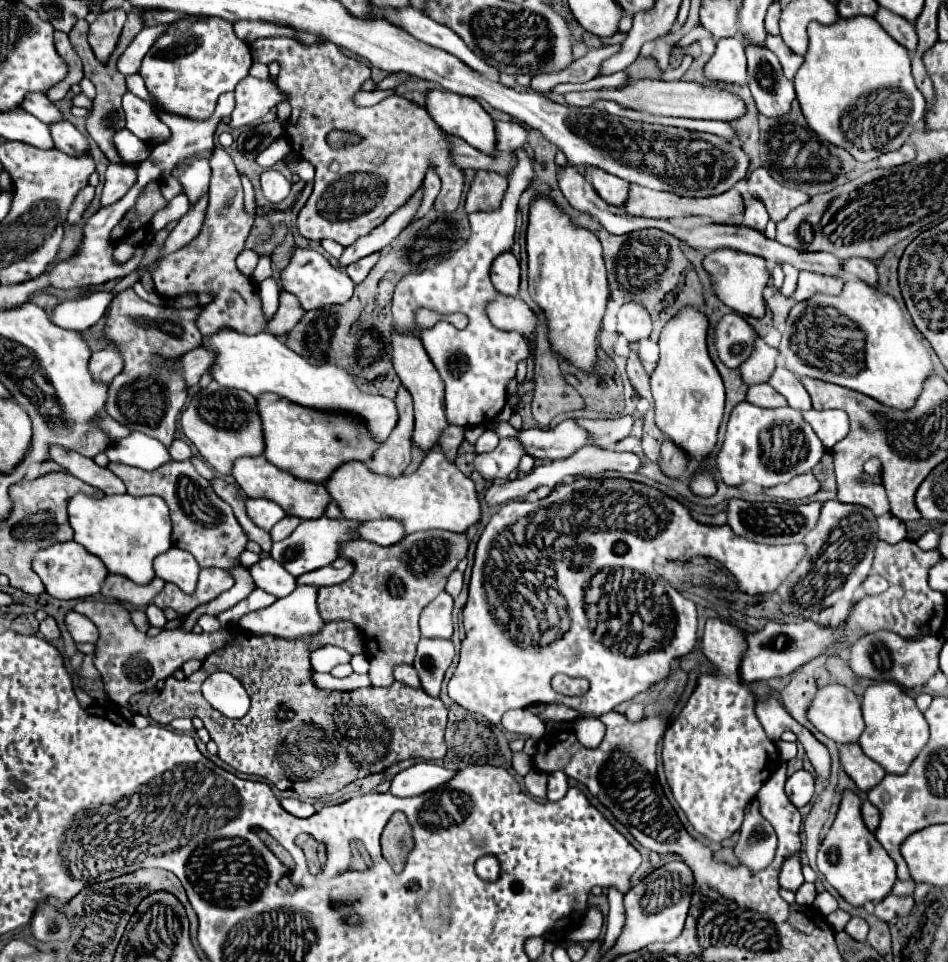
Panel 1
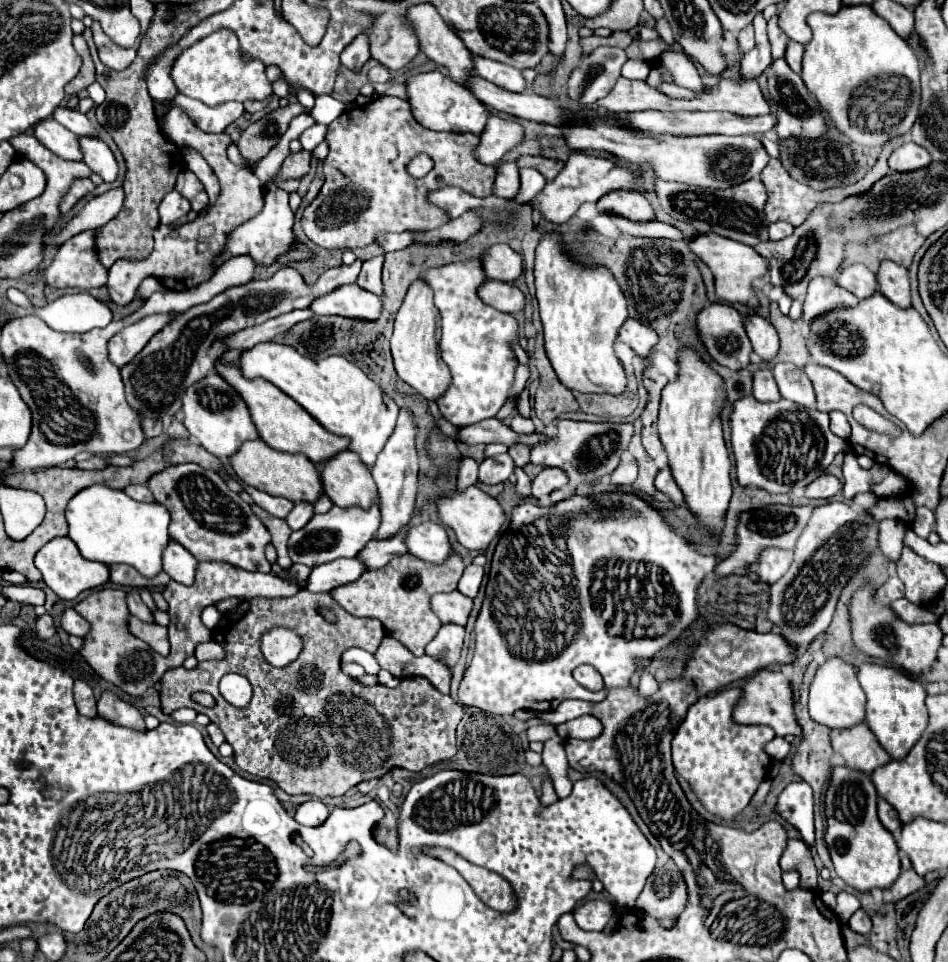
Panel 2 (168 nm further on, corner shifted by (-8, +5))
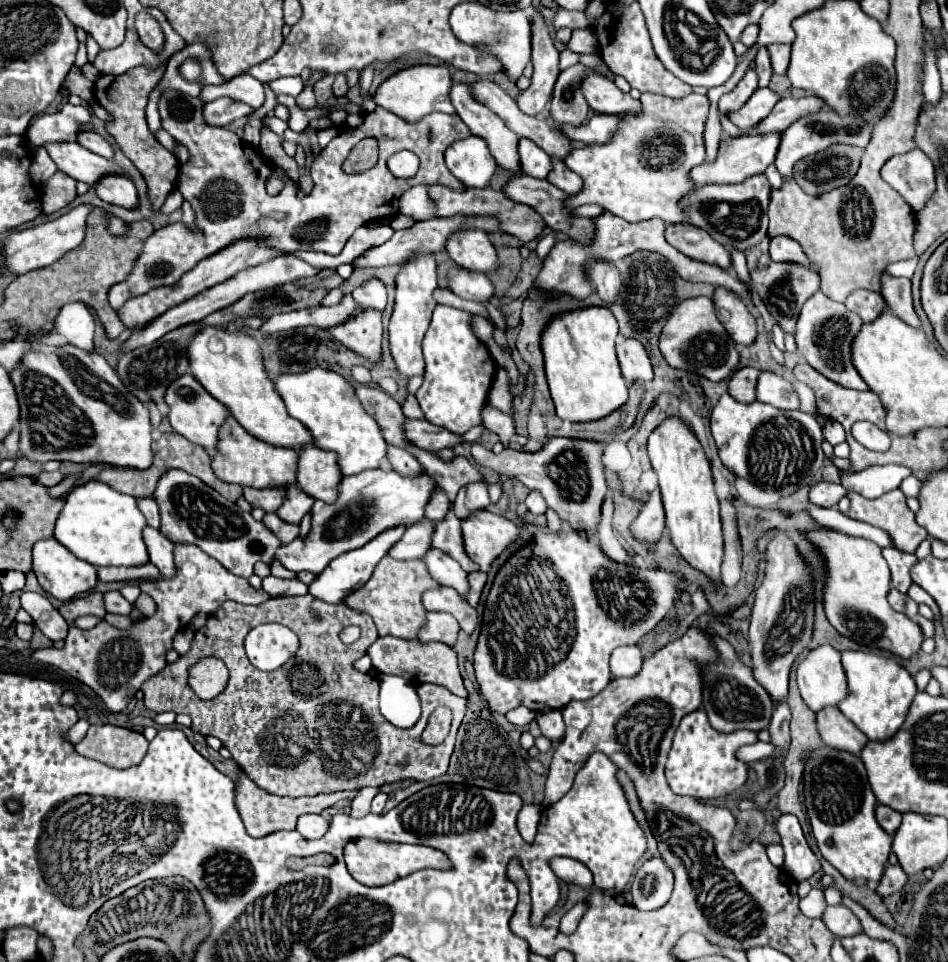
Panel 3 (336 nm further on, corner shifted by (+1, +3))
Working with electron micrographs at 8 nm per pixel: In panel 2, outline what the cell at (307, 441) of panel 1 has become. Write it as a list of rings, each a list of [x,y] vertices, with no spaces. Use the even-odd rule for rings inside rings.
[[[216,364],[216,370],[246,400],[246,404],[250,408],[250,414],[252,414],[252,420],[254,420],[254,424],[260,432],[260,438],[270,448],[274,448],[278,452],[286,452],[286,454],[304,454],[316,466],[328,462],[338,452],[348,450],[350,440],[346,440],[346,436],[336,436],[336,434],[328,432],[324,426],[318,424],[318,420],[314,420],[300,404],[296,404],[288,394],[284,394],[272,382],[266,382],[262,378],[246,380],[242,376],[242,372],[238,370],[238,366],[220,366],[220,364]]]

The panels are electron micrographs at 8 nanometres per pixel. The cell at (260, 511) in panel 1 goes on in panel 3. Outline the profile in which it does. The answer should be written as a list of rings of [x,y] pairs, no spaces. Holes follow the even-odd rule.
[[[245,488],[243,496],[253,508],[263,508],[265,512],[275,512],[285,498],[285,488],[261,488],[261,490]]]

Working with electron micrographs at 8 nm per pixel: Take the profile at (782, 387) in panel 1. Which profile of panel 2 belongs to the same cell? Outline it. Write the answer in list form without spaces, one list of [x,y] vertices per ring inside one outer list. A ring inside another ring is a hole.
[[[776,364],[772,368],[772,374],[778,382],[782,398],[794,400],[796,404],[802,404],[804,408],[816,408],[814,388],[812,388],[808,376],[798,366],[794,366],[794,364]]]

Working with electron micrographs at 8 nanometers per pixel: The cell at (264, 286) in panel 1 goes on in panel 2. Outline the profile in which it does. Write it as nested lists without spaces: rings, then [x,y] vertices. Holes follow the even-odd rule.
[[[262,342],[240,354],[238,368],[248,380],[264,378],[294,398],[306,412],[310,412],[326,430],[338,436],[350,438],[350,450],[358,452],[362,462],[370,468],[392,436],[398,404],[356,364],[342,356],[330,356],[324,360],[312,360],[290,348],[288,344]]]

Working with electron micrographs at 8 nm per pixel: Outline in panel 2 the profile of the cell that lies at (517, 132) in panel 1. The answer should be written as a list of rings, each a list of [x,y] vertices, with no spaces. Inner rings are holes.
[[[492,114],[486,122],[486,128],[480,136],[480,144],[476,148],[476,158],[482,164],[496,166],[500,158],[518,146],[524,140],[524,128],[514,118],[502,118]]]

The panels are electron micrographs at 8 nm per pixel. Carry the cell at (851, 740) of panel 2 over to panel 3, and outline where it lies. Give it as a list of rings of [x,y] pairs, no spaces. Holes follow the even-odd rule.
[[[825,708],[817,712],[817,730],[821,740],[837,750],[849,750],[853,754],[859,754],[863,746],[869,742],[849,718],[841,714],[837,708]]]

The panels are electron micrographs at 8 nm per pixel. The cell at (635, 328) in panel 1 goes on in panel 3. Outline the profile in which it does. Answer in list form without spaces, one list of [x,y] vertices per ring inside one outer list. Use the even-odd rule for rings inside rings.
[[[621,338],[617,342],[617,358],[629,386],[639,380],[641,382],[653,380],[653,368],[641,342],[635,342],[633,338]]]

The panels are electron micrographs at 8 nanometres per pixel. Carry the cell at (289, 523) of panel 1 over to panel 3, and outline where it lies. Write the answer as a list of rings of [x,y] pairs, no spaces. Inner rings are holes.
[[[291,484],[287,488],[287,494],[285,494],[285,500],[283,504],[279,506],[277,510],[277,516],[289,524],[299,524],[301,518],[311,510],[315,498],[311,498],[309,494],[305,494],[299,486]]]

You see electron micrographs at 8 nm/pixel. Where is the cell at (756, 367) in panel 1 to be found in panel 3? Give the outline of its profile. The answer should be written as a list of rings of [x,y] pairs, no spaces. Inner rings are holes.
[[[721,286],[715,288],[711,300],[715,304],[719,322],[725,326],[733,342],[745,344],[745,346],[751,344],[757,334],[757,322],[755,322],[755,316],[747,310],[745,302],[739,296],[735,296],[731,290]]]

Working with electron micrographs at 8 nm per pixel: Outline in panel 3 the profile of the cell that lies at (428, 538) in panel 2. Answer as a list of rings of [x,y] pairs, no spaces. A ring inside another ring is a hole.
[[[429,548],[423,560],[425,560],[431,576],[433,576],[441,586],[453,588],[463,600],[467,600],[467,594],[469,594],[467,572],[463,572],[463,568],[457,566],[457,562],[455,562],[451,556],[443,554],[441,550]]]

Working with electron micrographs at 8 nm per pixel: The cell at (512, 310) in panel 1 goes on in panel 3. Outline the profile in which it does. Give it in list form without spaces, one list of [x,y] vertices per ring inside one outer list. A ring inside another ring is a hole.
[[[457,268],[449,272],[447,288],[465,300],[487,302],[493,296],[493,284],[481,272],[471,272],[465,268]]]

